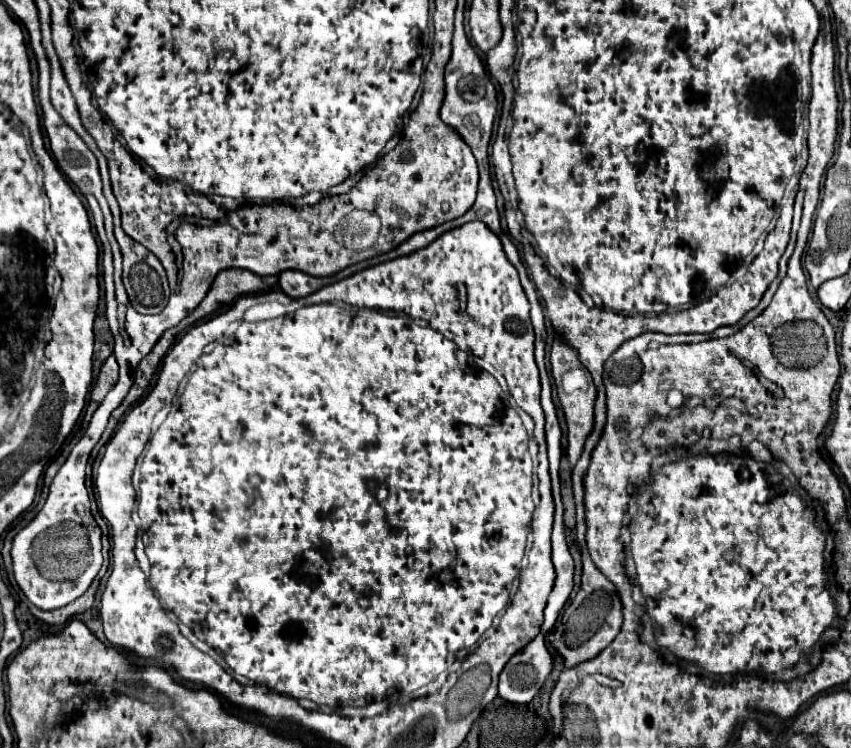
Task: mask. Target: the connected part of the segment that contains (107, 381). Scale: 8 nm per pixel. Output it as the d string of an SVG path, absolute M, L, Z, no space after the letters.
M109 356L105 360L101 372L99 372L97 382L93 384L93 390L91 390L91 396L89 396L89 404L87 404L87 410L85 410L85 422L91 418L91 414L97 410L97 406L103 402L105 394L115 386L117 372L119 372L117 360L115 360L115 356Z

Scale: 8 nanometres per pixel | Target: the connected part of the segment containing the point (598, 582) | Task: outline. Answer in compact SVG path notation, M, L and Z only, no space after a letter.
M583 502L577 504L577 540L581 546L581 556L583 556L583 578L581 578L581 590L577 592L575 600L569 604L569 608L563 612L561 620L555 624L555 630L547 636L551 644L559 650L559 654L565 658L565 668L571 668L583 660L589 660L597 656L605 646L609 646L615 636L619 634L623 626L623 604L621 598L615 590L615 584L607 580L595 562L591 562L591 556L587 554L587 522L585 522L585 506Z

